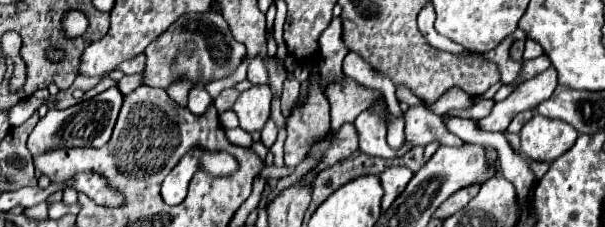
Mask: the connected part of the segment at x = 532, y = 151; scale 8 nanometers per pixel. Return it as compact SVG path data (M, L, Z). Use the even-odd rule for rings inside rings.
M535 115L527 121L519 133L521 151L533 161L555 161L567 149L573 147L579 133L563 121Z

